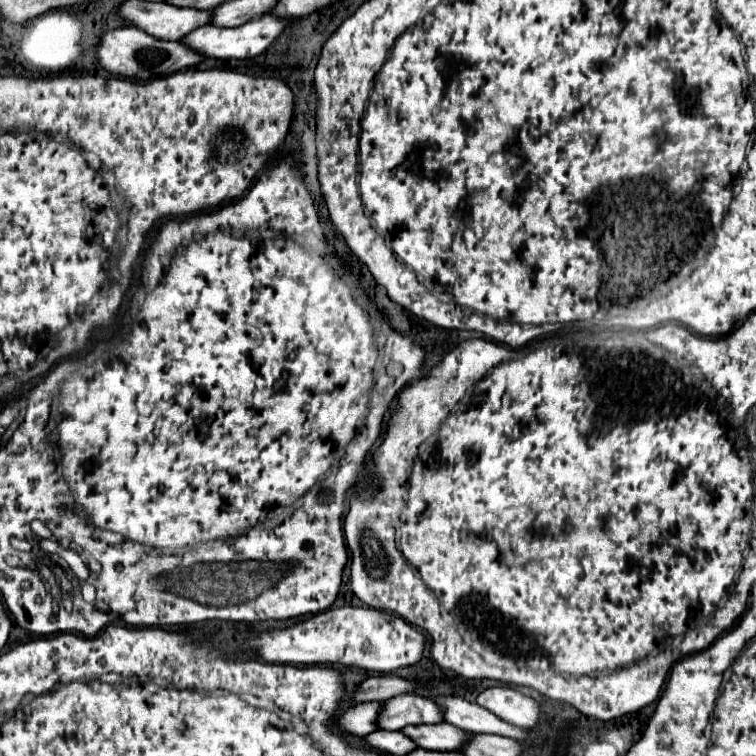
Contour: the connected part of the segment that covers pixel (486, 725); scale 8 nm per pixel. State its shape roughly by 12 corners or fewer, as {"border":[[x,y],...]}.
{"border":[[435,697],[447,723],[517,741],[529,729],[505,723],[461,697]]}

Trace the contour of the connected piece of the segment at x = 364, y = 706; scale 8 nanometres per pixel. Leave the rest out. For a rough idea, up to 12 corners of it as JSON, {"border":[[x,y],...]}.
{"border":[[359,703],[339,717],[339,725],[365,737],[379,729],[383,703]]}

